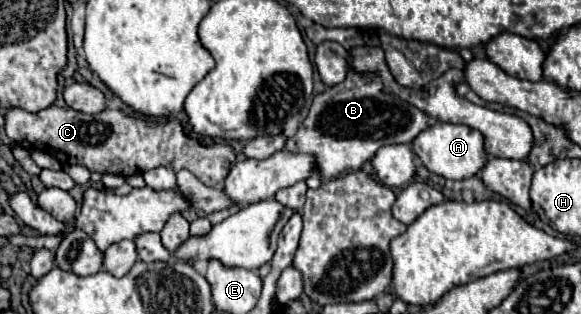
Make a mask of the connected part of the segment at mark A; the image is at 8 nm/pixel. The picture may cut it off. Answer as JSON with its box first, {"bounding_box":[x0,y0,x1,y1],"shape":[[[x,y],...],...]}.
{"bounding_box":[412,123,488,179],"shape":[[[434,123],[426,133],[420,133],[412,141],[414,153],[422,159],[422,163],[436,175],[446,179],[470,179],[480,173],[488,161],[486,139],[480,131],[470,129],[466,125],[450,125],[450,123]]]}

